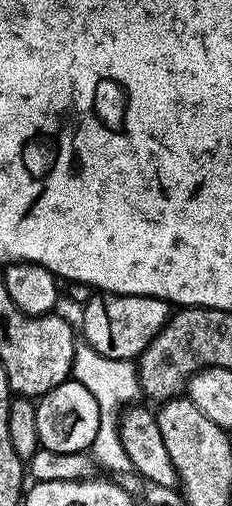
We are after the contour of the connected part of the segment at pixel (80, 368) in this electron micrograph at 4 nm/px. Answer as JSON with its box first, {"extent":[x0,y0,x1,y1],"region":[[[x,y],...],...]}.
{"extent":[71,344,141,471],"region":[[[79,344],[75,348],[75,363],[71,366],[71,373],[74,381],[85,384],[85,388],[93,392],[93,400],[97,400],[99,405],[99,427],[89,451],[90,457],[107,470],[130,471],[129,456],[125,456],[125,448],[121,448],[119,419],[125,408],[130,407],[141,394],[136,363],[126,358],[101,356],[101,352],[92,346]]]}

